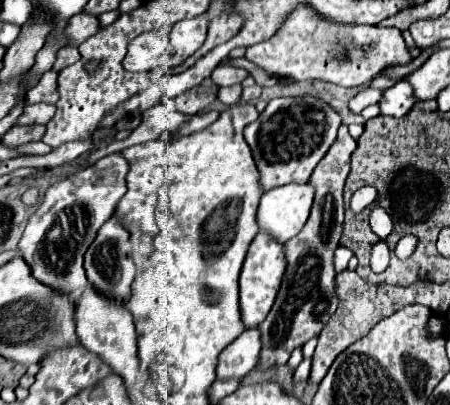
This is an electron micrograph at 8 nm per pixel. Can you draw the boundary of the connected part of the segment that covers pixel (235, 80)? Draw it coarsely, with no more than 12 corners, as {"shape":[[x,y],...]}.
{"shape":[[221,62],[211,80],[217,86],[241,84],[247,70]]}

